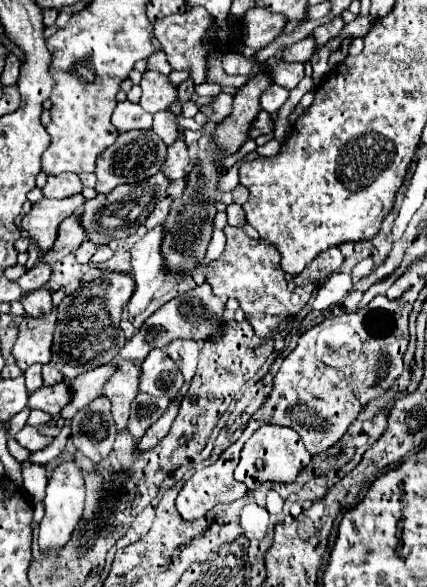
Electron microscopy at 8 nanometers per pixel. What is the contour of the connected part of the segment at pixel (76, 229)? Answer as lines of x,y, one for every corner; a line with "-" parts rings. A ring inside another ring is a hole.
76,212
60,224
60,234
56,238
56,246
52,248
52,254
44,254
42,260
46,264
54,264
56,260
74,252
84,240
86,240
86,230
82,226
82,212
80,214

